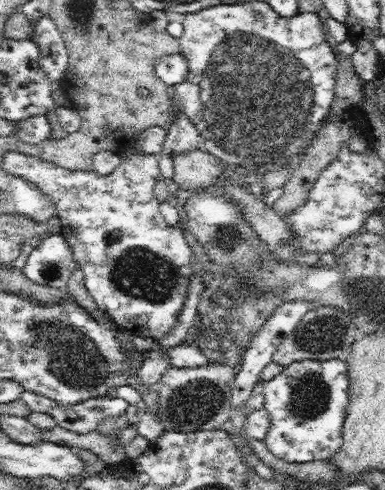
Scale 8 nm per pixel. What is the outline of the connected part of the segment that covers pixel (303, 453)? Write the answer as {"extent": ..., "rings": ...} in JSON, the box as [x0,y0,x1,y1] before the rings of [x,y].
{"extent":[263,359,349,463],"rings":[[[303,359],[289,363],[279,375],[264,382],[263,389],[264,409],[270,416],[269,431],[264,442],[275,457],[289,463],[305,463],[329,460],[338,452],[343,443],[341,430],[349,408],[348,367],[344,360],[328,359],[322,362]]]}

